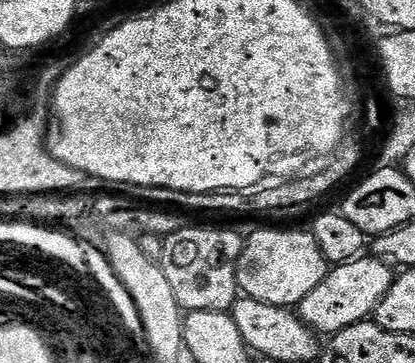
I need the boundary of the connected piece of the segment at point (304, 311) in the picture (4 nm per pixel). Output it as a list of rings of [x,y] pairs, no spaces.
[[[360,256],[354,262],[331,266],[325,280],[321,280],[321,284],[317,284],[317,288],[313,288],[313,292],[299,302],[297,313],[316,335],[336,334],[353,324],[368,321],[379,301],[389,292],[392,281],[393,270],[388,263],[380,262],[374,256]]]

